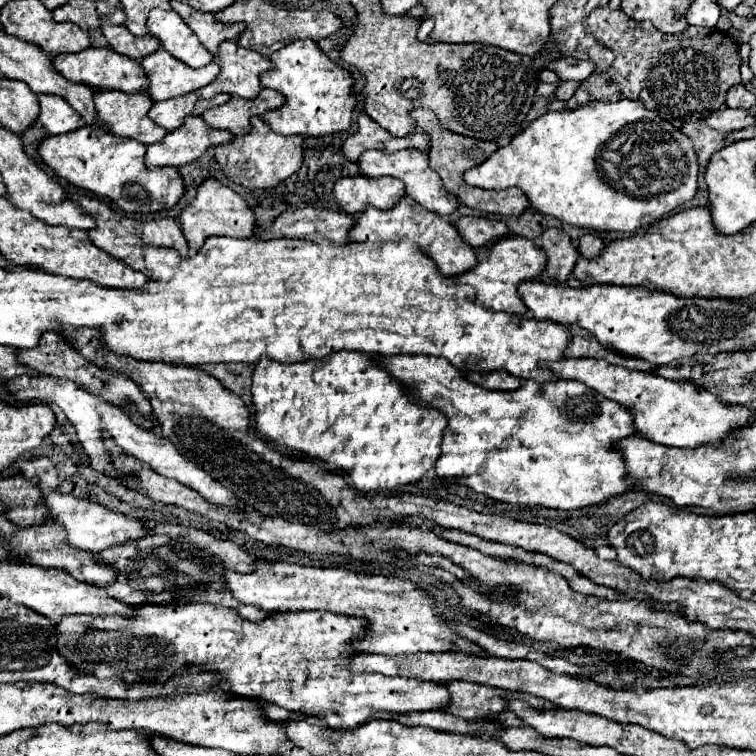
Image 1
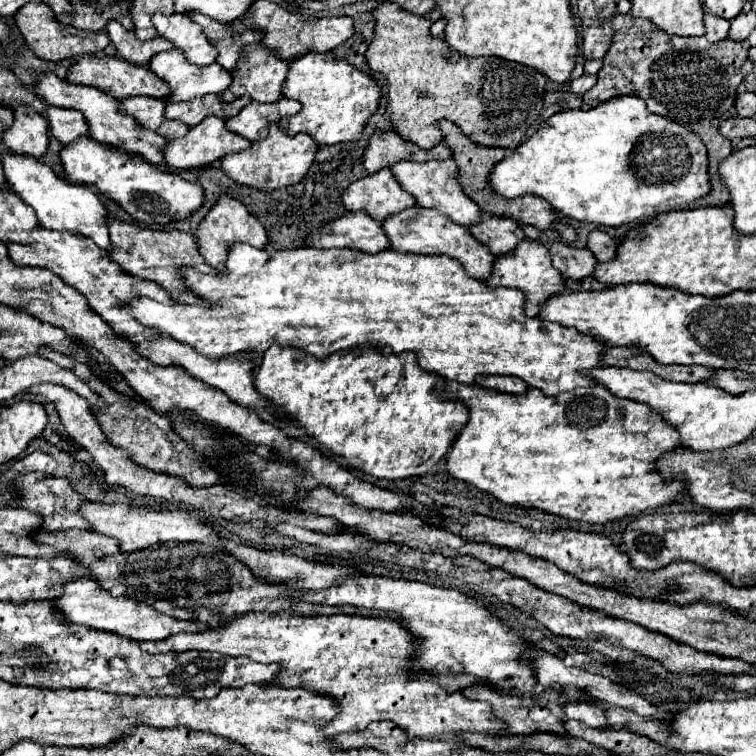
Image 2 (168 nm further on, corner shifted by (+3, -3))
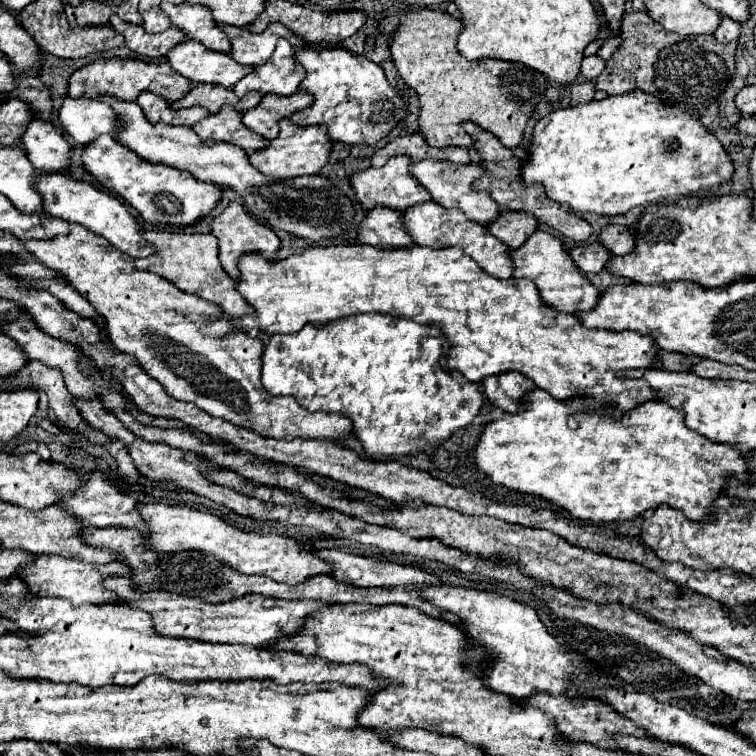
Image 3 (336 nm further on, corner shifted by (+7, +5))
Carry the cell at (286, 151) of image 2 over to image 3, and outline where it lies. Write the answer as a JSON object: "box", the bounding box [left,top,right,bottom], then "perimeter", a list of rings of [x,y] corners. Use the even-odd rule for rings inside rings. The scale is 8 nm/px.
{"box":[249,118,331,178],"perimeter":[[[289,118],[279,120],[279,134],[277,138],[269,140],[269,146],[255,150],[249,156],[249,162],[263,172],[265,176],[273,178],[297,178],[305,174],[317,174],[321,166],[325,166],[331,150],[331,140],[321,126],[297,126],[289,122]]]}

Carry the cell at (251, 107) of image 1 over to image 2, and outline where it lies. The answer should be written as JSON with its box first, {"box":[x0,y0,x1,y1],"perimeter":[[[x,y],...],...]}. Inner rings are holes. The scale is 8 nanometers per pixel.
{"box":[225,98,301,142],"perimeter":[[[281,98],[279,102],[273,102],[273,104],[251,102],[237,116],[229,118],[225,122],[225,128],[229,128],[231,132],[235,132],[251,142],[257,142],[267,136],[269,122],[281,120],[285,116],[293,116],[299,110],[301,110],[301,104],[297,100],[287,100],[287,98]]]}

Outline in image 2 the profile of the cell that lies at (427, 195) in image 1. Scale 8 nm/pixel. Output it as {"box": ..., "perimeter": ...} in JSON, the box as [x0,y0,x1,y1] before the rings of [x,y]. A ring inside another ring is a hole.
{"box":[391,160,483,226],"perimeter":[[[403,160],[403,162],[397,162],[391,166],[395,178],[399,180],[399,184],[415,196],[417,200],[417,206],[423,206],[423,208],[435,208],[439,210],[441,214],[449,216],[453,222],[461,224],[461,226],[473,226],[477,222],[481,222],[483,218],[483,212],[481,208],[463,192],[457,176],[459,176],[459,168],[457,168],[457,162],[455,160],[445,160],[445,162],[439,162],[439,160],[433,160],[433,162],[411,162],[411,160]]]}

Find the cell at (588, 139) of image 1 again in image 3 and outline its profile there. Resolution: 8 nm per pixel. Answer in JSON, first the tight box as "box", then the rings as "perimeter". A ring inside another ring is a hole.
{"box":[521,90,733,216],"perimeter":[[[643,90],[559,108],[543,116],[533,128],[529,154],[521,162],[521,182],[525,186],[543,184],[551,200],[569,206],[577,214],[595,212],[605,216],[625,214],[645,202],[675,202],[687,194],[719,188],[729,182],[731,174],[733,162],[725,148],[697,118],[663,104]]]}

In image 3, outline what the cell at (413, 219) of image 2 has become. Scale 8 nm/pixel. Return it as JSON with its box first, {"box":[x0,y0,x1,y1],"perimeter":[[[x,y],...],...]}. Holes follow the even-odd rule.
{"box":[403,202,513,278],"perimeter":[[[435,202],[415,204],[403,212],[403,226],[417,246],[429,246],[429,248],[461,246],[463,252],[471,256],[489,276],[511,278],[513,266],[509,266],[509,248],[501,240],[497,240],[485,226],[465,218],[461,210],[447,210]]]}

